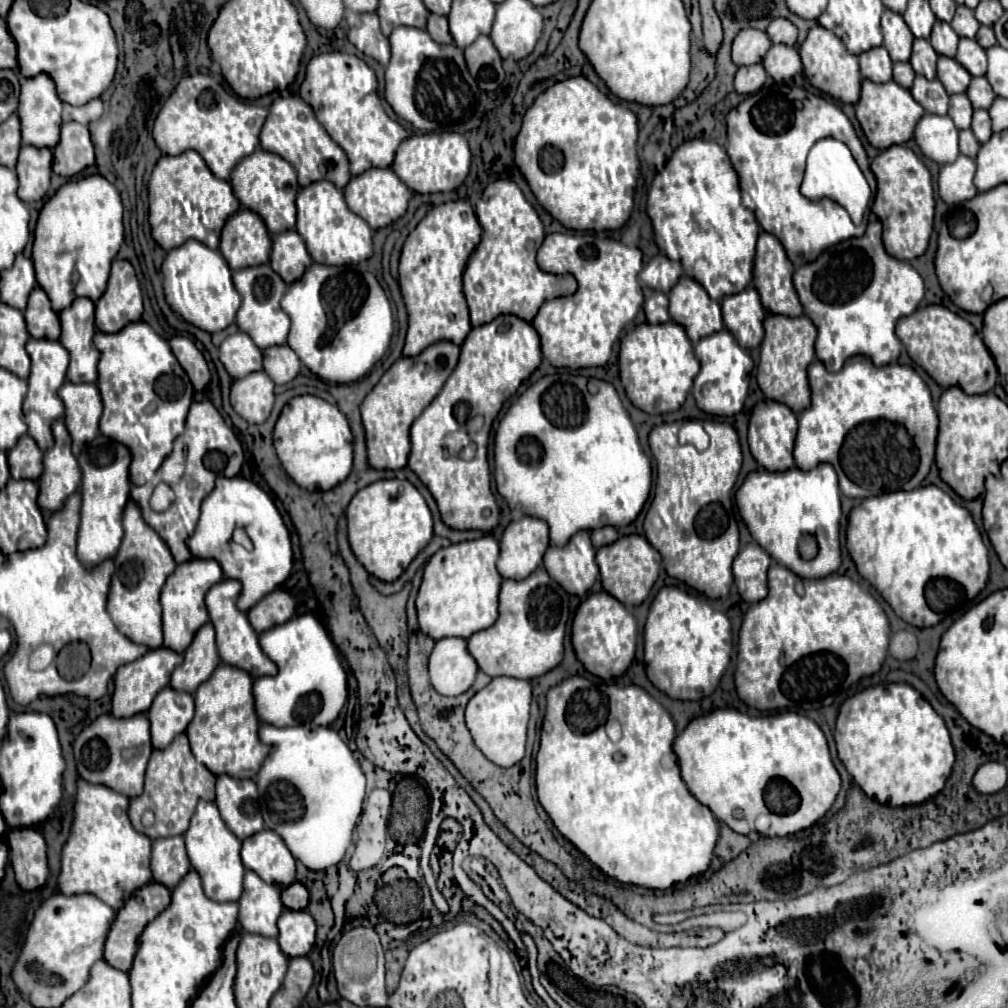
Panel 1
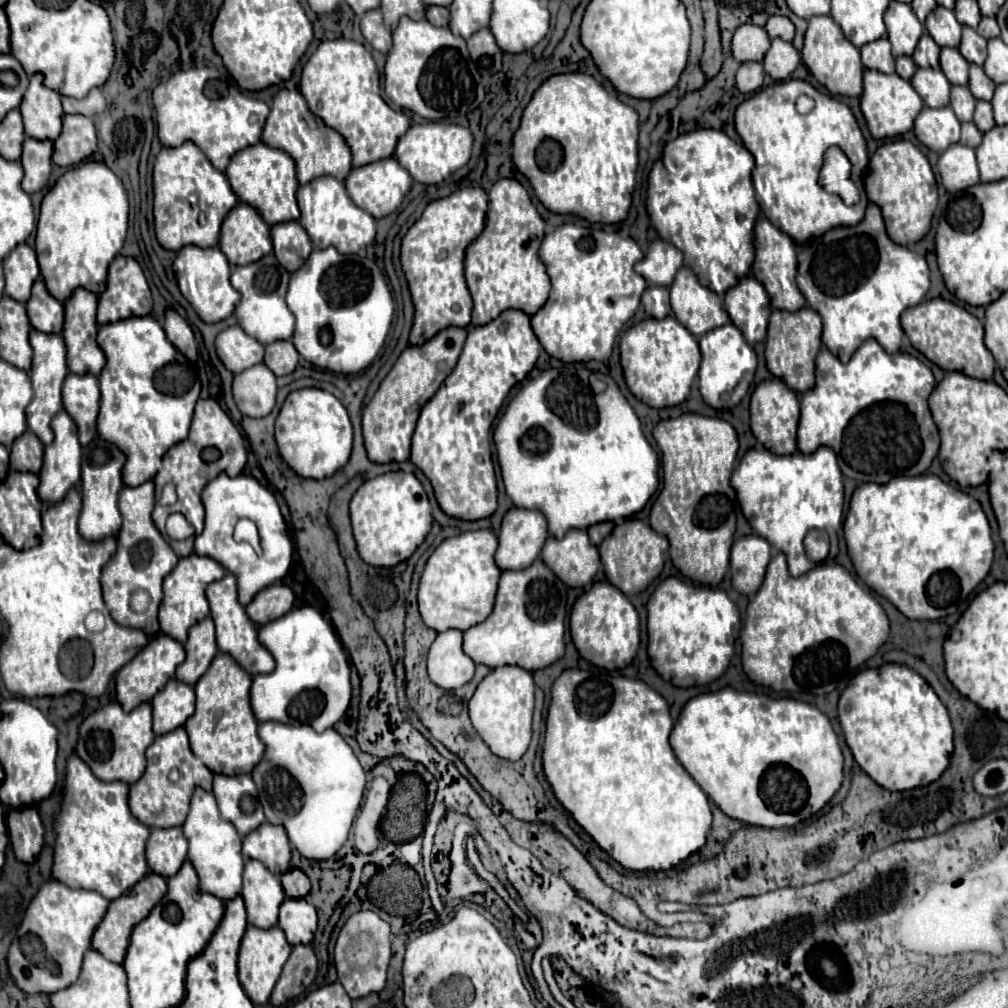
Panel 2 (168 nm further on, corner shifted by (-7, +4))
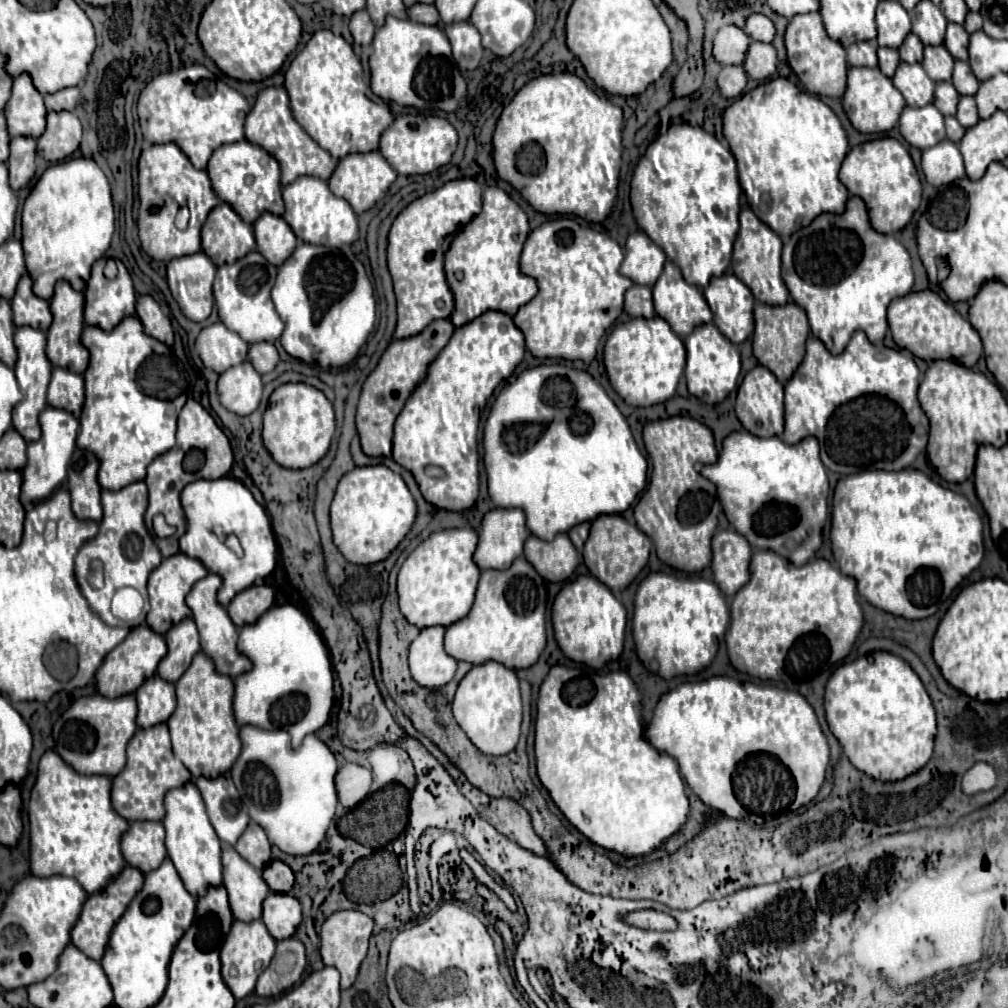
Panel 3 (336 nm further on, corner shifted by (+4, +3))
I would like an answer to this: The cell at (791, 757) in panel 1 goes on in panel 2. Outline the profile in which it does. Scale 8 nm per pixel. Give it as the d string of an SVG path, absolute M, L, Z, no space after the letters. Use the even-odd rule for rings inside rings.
M733 688L699 694L683 706L669 742L677 760L705 794L725 814L743 824L767 828L795 826L819 812L843 780L843 754L829 718L813 704L795 698L771 698L767 694L737 692Z

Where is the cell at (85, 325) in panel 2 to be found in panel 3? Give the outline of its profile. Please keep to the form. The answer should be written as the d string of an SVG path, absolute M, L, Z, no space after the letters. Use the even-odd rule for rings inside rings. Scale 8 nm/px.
M58 281L56 283L56 293L54 299L50 301L50 309L54 315L54 321L48 329L48 345L46 345L46 355L54 367L62 367L74 373L84 373L88 367L88 351L80 341L82 329L84 329L84 295L74 291L68 281Z

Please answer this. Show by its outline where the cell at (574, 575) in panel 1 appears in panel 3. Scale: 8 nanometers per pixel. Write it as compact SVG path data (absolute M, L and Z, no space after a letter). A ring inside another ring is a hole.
M558 533L554 541L542 541L536 535L530 535L524 555L534 569L552 583L566 581L580 563L580 555L566 533Z

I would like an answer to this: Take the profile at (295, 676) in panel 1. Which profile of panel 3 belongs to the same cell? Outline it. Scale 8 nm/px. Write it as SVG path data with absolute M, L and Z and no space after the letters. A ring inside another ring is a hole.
M272 607L258 623L254 623L254 627L244 627L240 631L238 651L254 663L252 671L234 679L234 715L240 725L284 729L290 733L294 747L298 747L308 733L316 733L328 721L334 705L330 655L312 619L298 607Z

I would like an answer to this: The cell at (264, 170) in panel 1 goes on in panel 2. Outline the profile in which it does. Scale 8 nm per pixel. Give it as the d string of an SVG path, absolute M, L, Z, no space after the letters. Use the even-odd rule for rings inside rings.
M257 142L255 146L247 146L245 150L233 154L225 170L225 176L237 198L253 206L261 214L261 218L269 222L269 226L299 218L299 208L295 200L295 190L297 190L295 162L283 150L269 148L263 142Z

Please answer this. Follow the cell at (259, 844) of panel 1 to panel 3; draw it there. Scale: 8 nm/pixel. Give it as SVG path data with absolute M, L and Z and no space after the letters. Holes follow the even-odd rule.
M250 821L250 827L246 827L242 837L234 845L234 849L258 871L264 871L268 867L268 863L272 861L270 847L272 845L266 837L266 831L254 821Z

